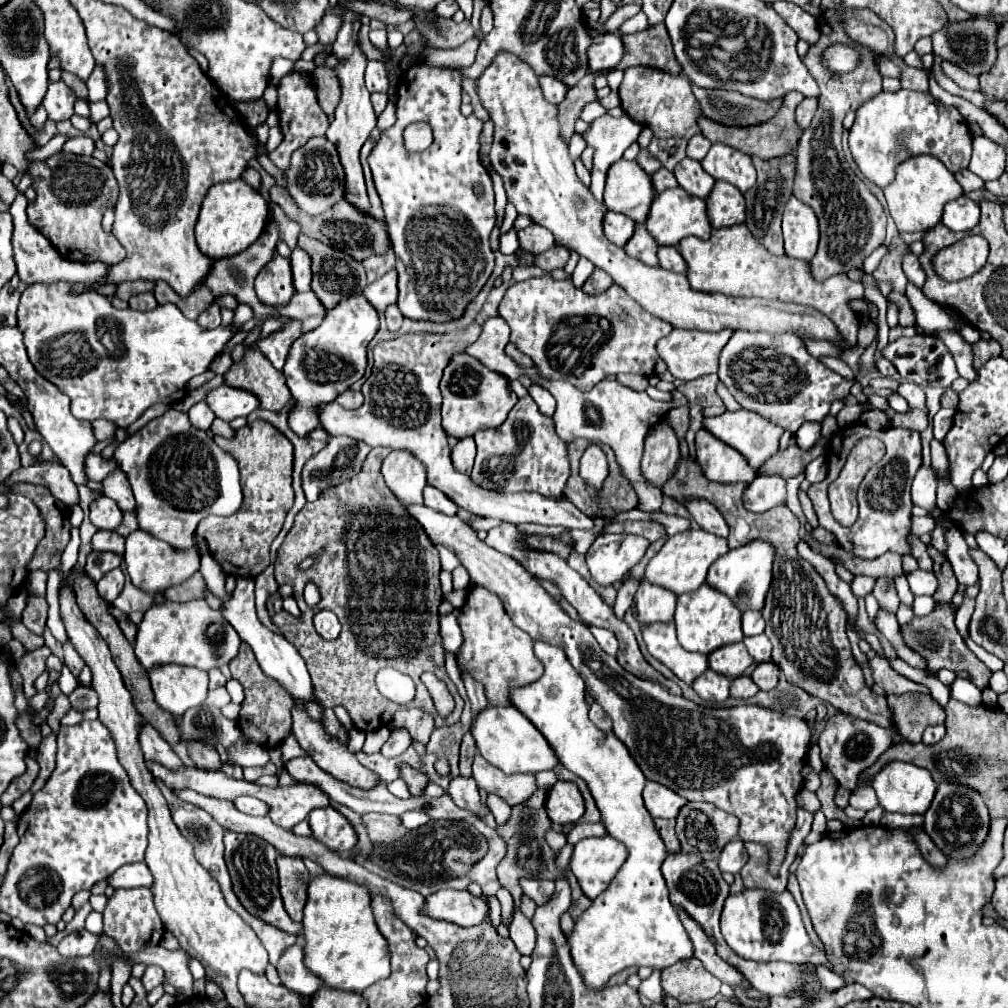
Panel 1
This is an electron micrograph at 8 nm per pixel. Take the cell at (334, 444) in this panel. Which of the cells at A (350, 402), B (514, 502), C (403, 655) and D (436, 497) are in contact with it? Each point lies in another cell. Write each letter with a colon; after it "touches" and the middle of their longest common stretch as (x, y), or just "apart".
A: apart
B: touches (353, 438)
C: touches (347, 479)
D: apart

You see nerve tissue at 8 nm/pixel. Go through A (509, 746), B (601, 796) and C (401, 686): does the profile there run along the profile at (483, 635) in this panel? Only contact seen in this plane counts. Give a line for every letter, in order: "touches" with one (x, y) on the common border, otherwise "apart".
A: touches (498, 704)
B: touches (533, 681)
C: apart

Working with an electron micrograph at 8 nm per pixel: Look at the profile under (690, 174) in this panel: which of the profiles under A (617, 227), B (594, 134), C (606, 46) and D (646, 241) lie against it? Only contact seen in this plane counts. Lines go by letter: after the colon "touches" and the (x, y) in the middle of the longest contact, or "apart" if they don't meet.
A: apart
B: apart
C: apart
D: apart

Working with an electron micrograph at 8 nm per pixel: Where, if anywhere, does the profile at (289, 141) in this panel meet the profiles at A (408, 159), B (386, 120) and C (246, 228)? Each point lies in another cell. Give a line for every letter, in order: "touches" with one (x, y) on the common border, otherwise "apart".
A: apart
B: apart
C: apart

